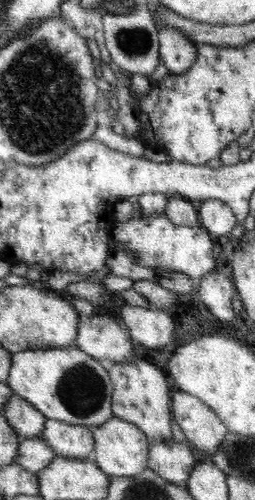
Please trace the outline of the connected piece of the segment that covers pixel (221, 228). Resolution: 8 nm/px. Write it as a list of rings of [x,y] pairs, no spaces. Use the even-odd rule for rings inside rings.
[[[207,199],[207,201],[201,201],[196,205],[200,225],[209,233],[226,241],[237,223],[232,209],[218,199]]]

